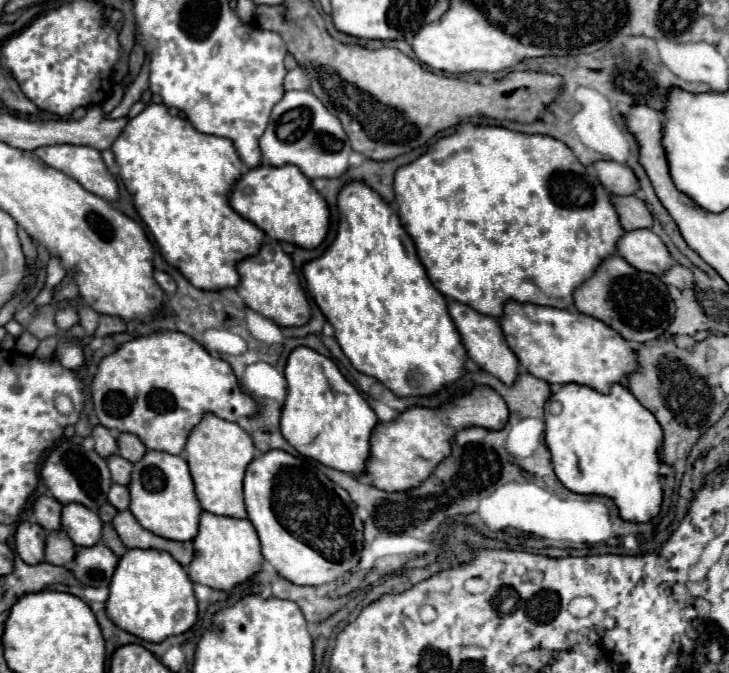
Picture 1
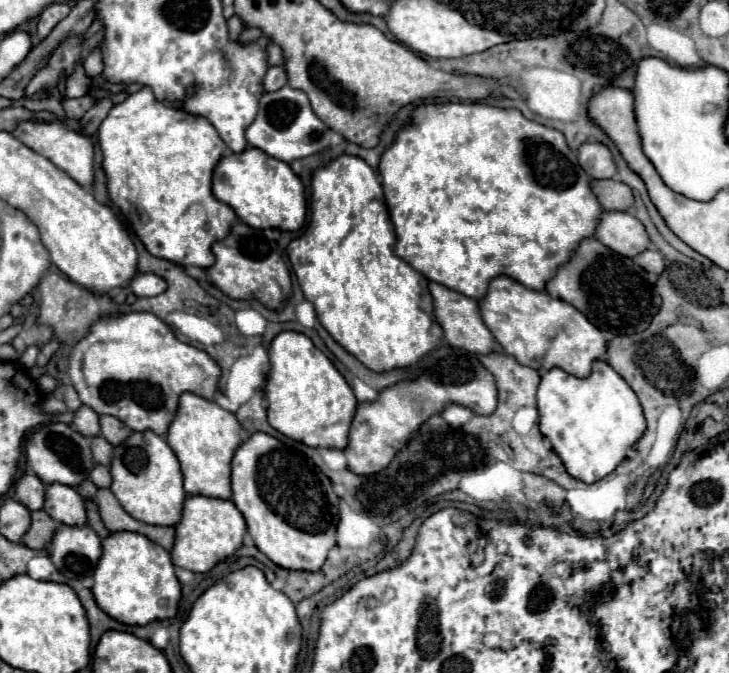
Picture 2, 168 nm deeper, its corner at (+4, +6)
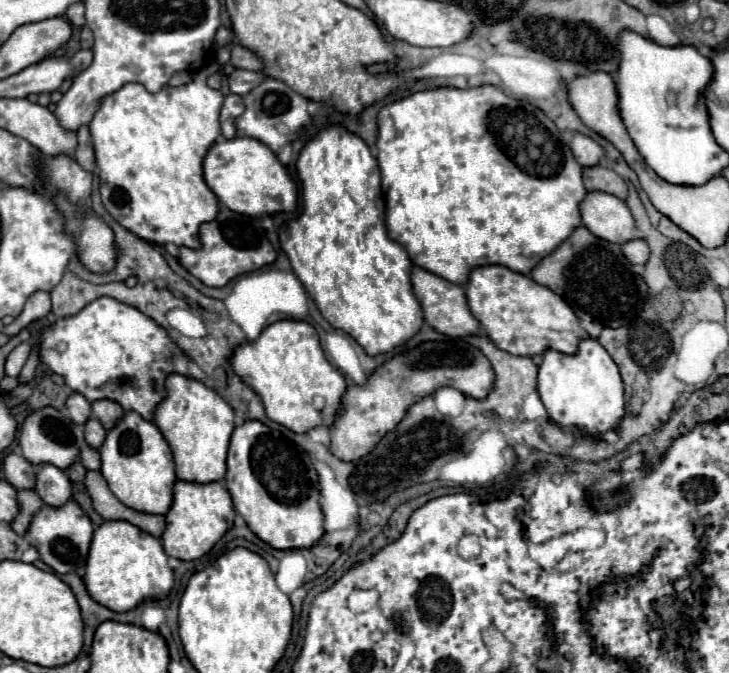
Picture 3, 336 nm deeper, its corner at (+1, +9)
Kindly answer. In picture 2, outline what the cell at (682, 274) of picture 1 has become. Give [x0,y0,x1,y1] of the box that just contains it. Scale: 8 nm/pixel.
[636,249,666,275]

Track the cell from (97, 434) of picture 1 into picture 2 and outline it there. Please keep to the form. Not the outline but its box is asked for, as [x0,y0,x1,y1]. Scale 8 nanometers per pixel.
[74,405,100,437]

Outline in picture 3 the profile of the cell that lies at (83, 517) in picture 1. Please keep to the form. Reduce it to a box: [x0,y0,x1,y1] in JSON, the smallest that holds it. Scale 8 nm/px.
[35,464,71,506]

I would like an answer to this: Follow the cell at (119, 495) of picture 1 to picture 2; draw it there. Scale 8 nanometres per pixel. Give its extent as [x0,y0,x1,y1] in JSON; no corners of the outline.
[90,465,112,489]

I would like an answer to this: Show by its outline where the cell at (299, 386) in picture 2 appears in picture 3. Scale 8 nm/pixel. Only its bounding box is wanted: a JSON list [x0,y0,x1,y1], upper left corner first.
[229,320,347,432]

